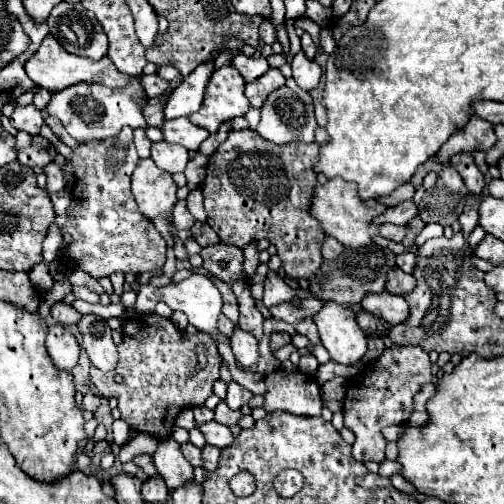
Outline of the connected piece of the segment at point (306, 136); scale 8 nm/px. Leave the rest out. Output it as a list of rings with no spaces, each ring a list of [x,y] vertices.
[[[288,86],[272,92],[264,106],[256,132],[274,144],[314,142],[314,108],[304,104]]]

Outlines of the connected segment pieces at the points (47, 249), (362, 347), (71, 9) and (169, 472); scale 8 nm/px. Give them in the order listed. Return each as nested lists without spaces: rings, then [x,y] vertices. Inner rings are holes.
[[[52,224],[52,228],[48,230],[48,236],[44,238],[44,248],[42,248],[42,256],[44,262],[52,262],[58,256],[60,246],[64,244],[64,236],[62,236],[62,228]]]
[[[326,302],[314,316],[324,348],[332,360],[344,366],[352,366],[366,354],[366,336],[354,320],[354,312],[342,304]]]
[[[60,2],[52,10],[48,18],[48,26],[50,26],[50,34],[70,54],[86,56],[92,60],[100,60],[102,56],[106,56],[106,48],[108,48],[106,34],[98,24],[96,16],[88,12],[82,4]],[[74,22],[78,22],[78,26],[82,28],[76,28]]]
[[[164,438],[154,452],[154,464],[170,490],[194,480],[194,466],[184,458],[180,448],[174,438]]]

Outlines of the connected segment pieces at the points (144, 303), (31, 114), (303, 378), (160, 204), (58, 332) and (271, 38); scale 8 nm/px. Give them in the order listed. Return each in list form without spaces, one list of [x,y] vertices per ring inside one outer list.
[[[192,274],[190,278],[178,282],[178,284],[168,284],[168,286],[162,286],[162,288],[154,288],[150,284],[142,284],[140,290],[138,290],[138,300],[136,300],[136,310],[138,312],[152,312],[154,310],[154,304],[164,300],[170,308],[176,308],[176,310],[182,310],[186,316],[188,316],[188,322],[192,326],[196,326],[200,332],[206,332],[206,334],[212,334],[212,336],[220,336],[220,330],[216,326],[220,314],[222,314],[222,296],[220,296],[220,290],[214,286],[214,282],[206,276],[200,276],[200,274]]]
[[[14,104],[14,112],[10,116],[10,122],[16,130],[26,130],[28,134],[34,136],[40,132],[44,118],[42,118],[42,112],[34,104],[28,104],[28,106]]]
[[[274,370],[266,376],[266,386],[266,412],[284,410],[296,416],[320,416],[320,386],[308,374]]]
[[[152,158],[138,162],[132,174],[132,194],[146,218],[170,214],[176,204],[176,190],[172,176],[160,170]]]
[[[50,326],[46,350],[58,370],[72,370],[80,356],[80,346],[66,326]]]
[[[264,20],[264,22],[260,24],[260,38],[262,38],[262,42],[266,42],[266,44],[274,44],[274,42],[276,42],[276,28],[274,28],[268,20]]]

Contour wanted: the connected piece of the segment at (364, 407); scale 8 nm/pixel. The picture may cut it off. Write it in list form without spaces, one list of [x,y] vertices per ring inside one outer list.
[[[392,344],[382,352],[382,356],[372,362],[362,374],[354,376],[346,384],[346,400],[344,400],[344,426],[350,428],[356,434],[356,442],[352,444],[352,456],[360,462],[382,462],[384,450],[388,440],[382,436],[382,428],[386,426],[396,426],[396,424],[406,424],[410,414],[414,412],[414,394],[420,392],[420,388],[428,382],[432,382],[432,372],[430,372],[430,358],[428,354],[412,344]]]

